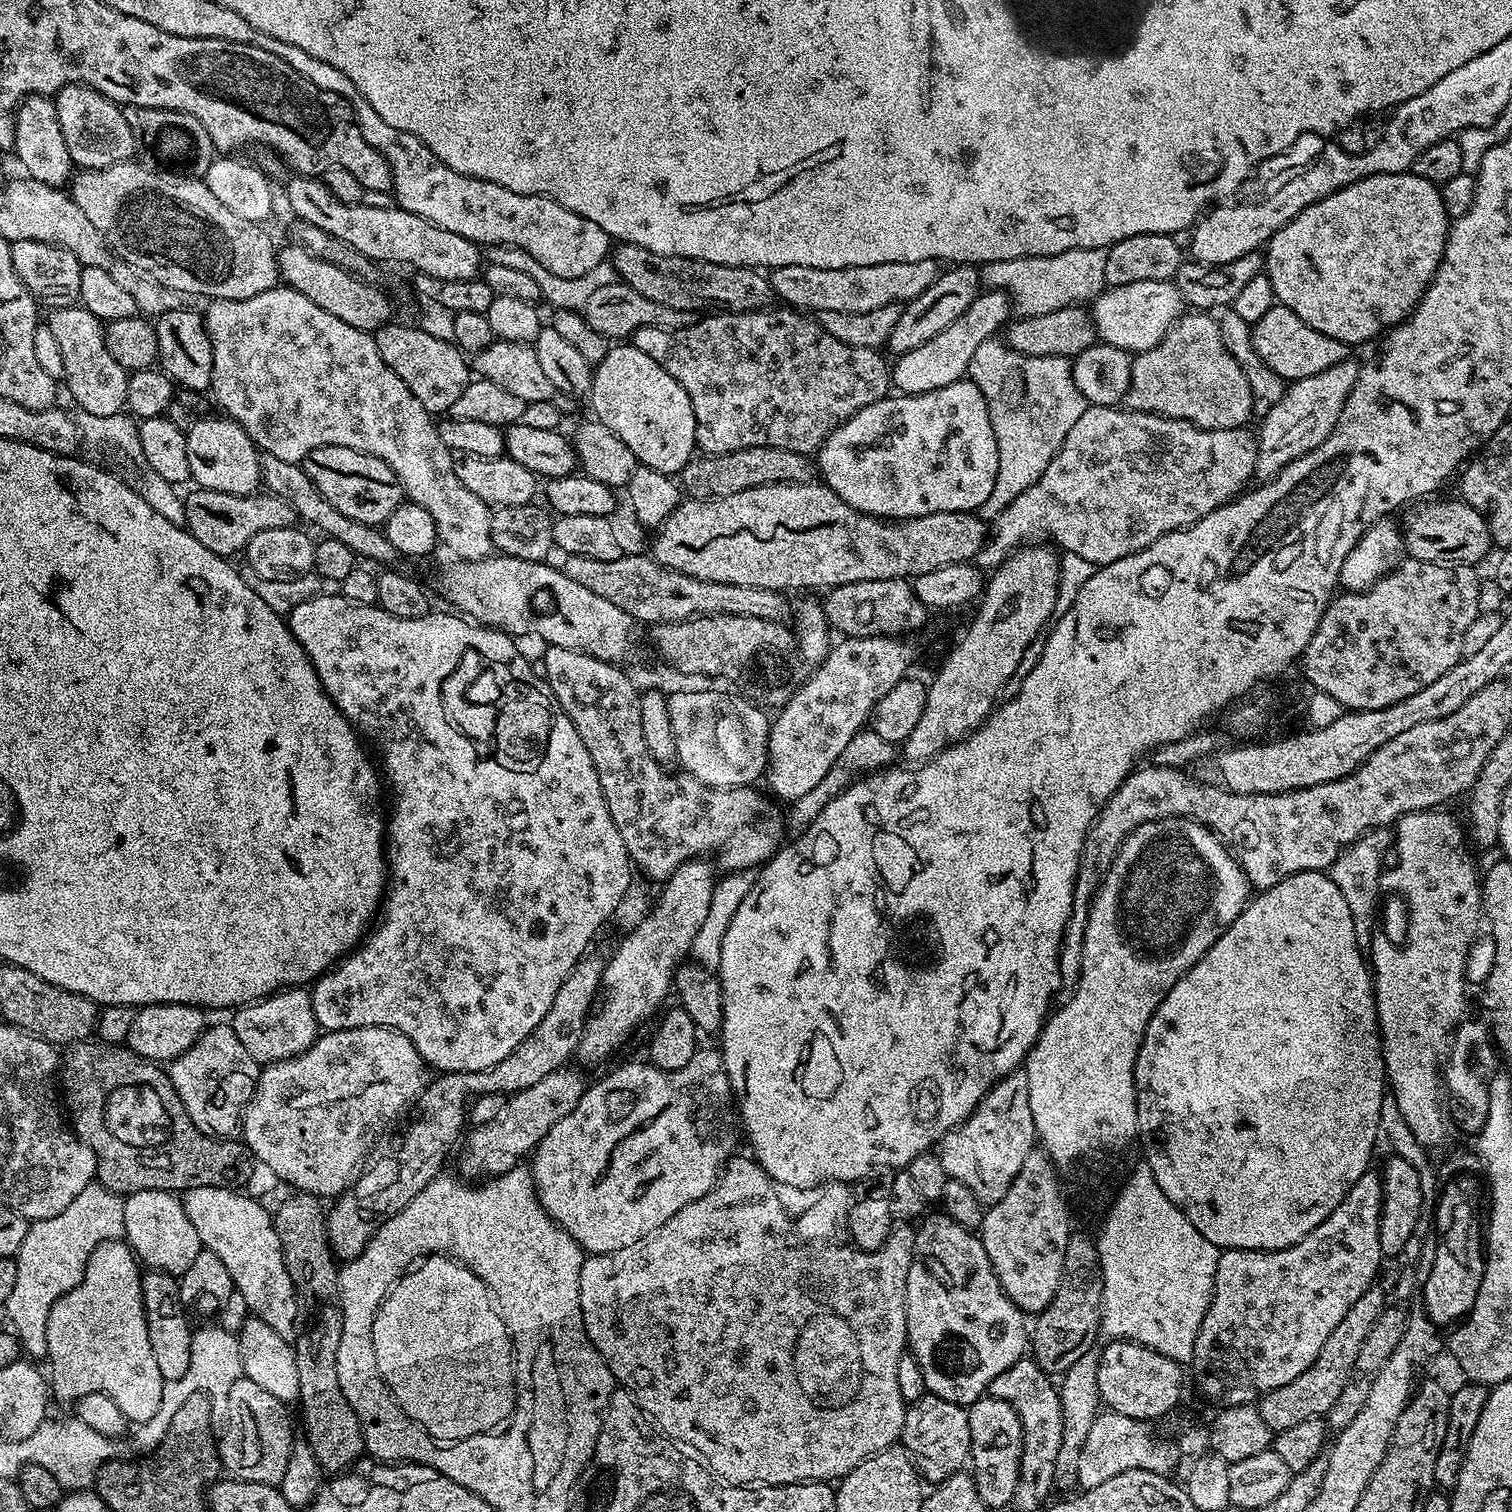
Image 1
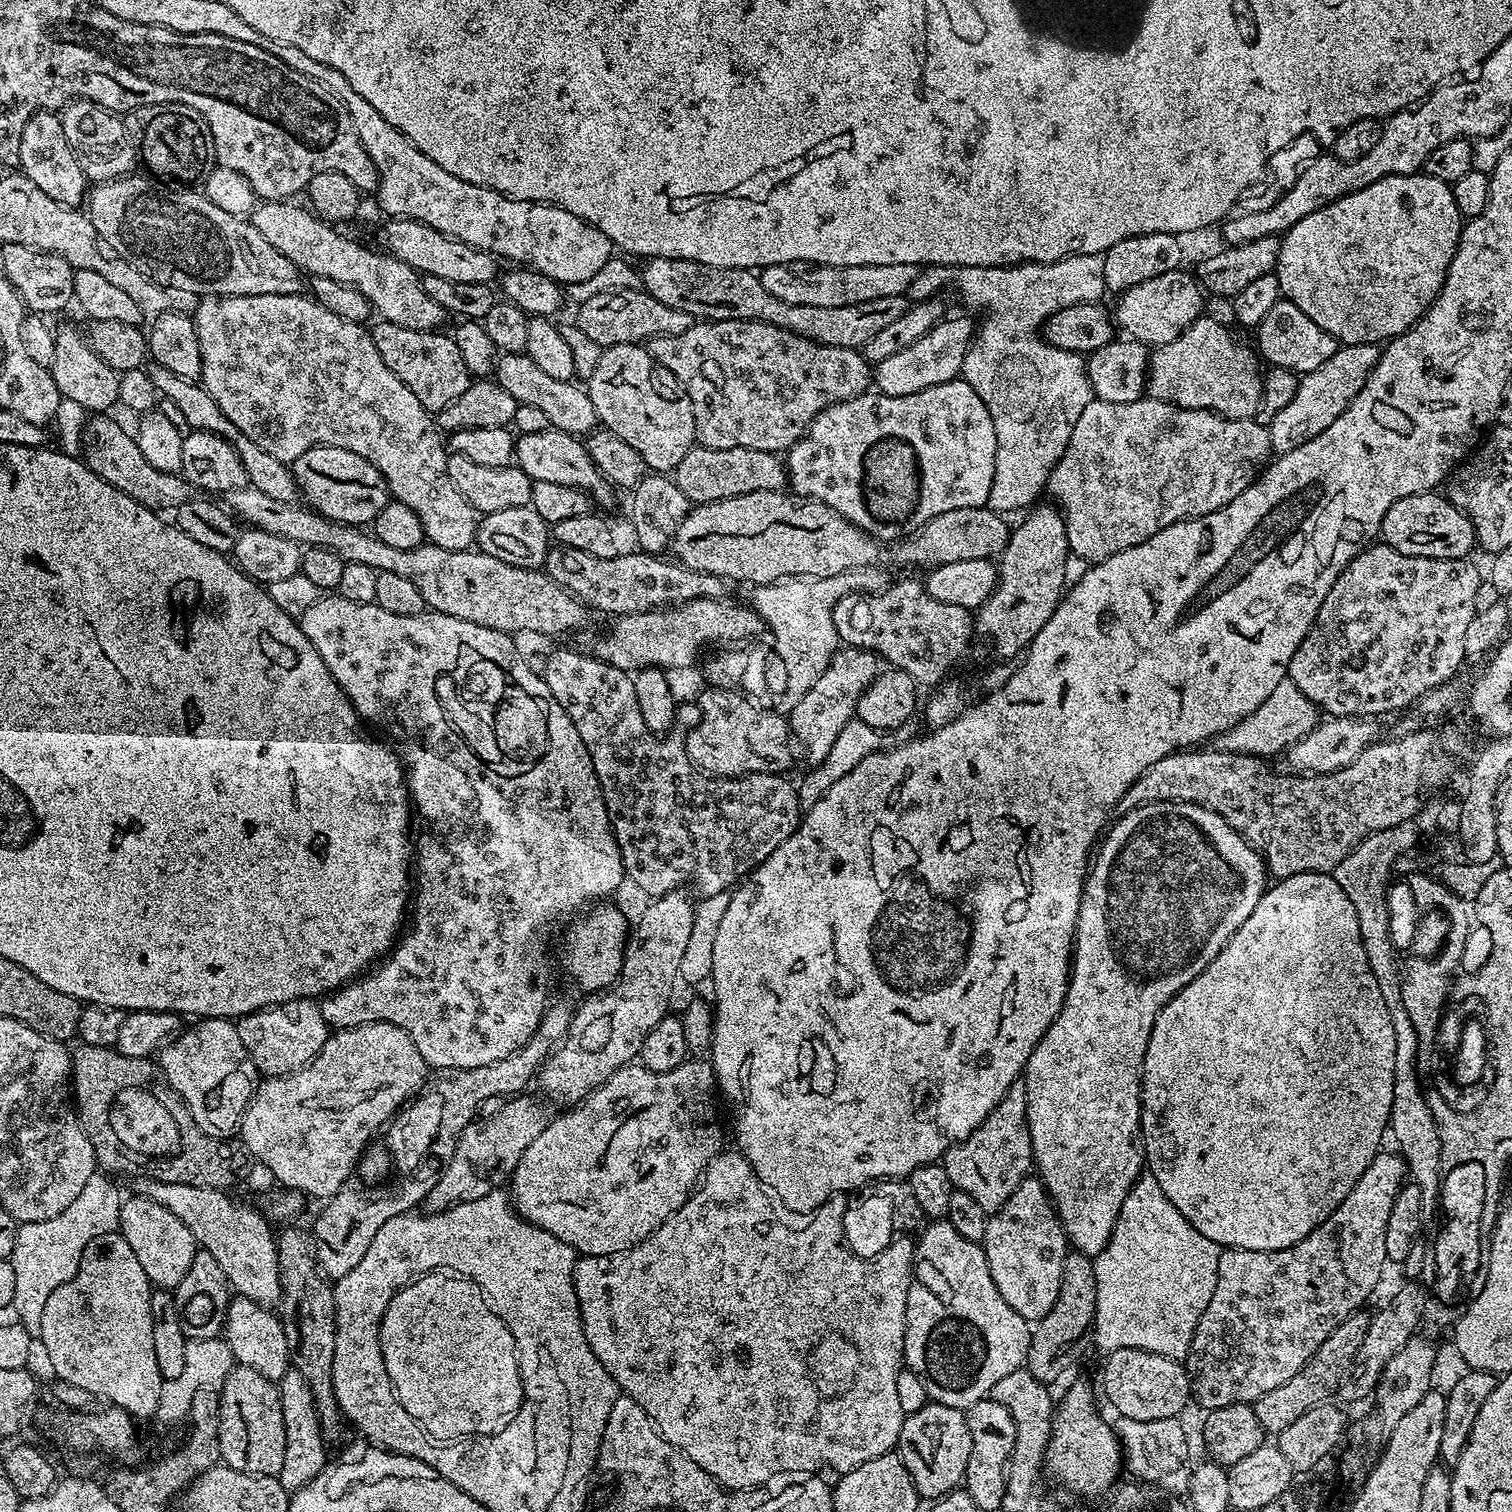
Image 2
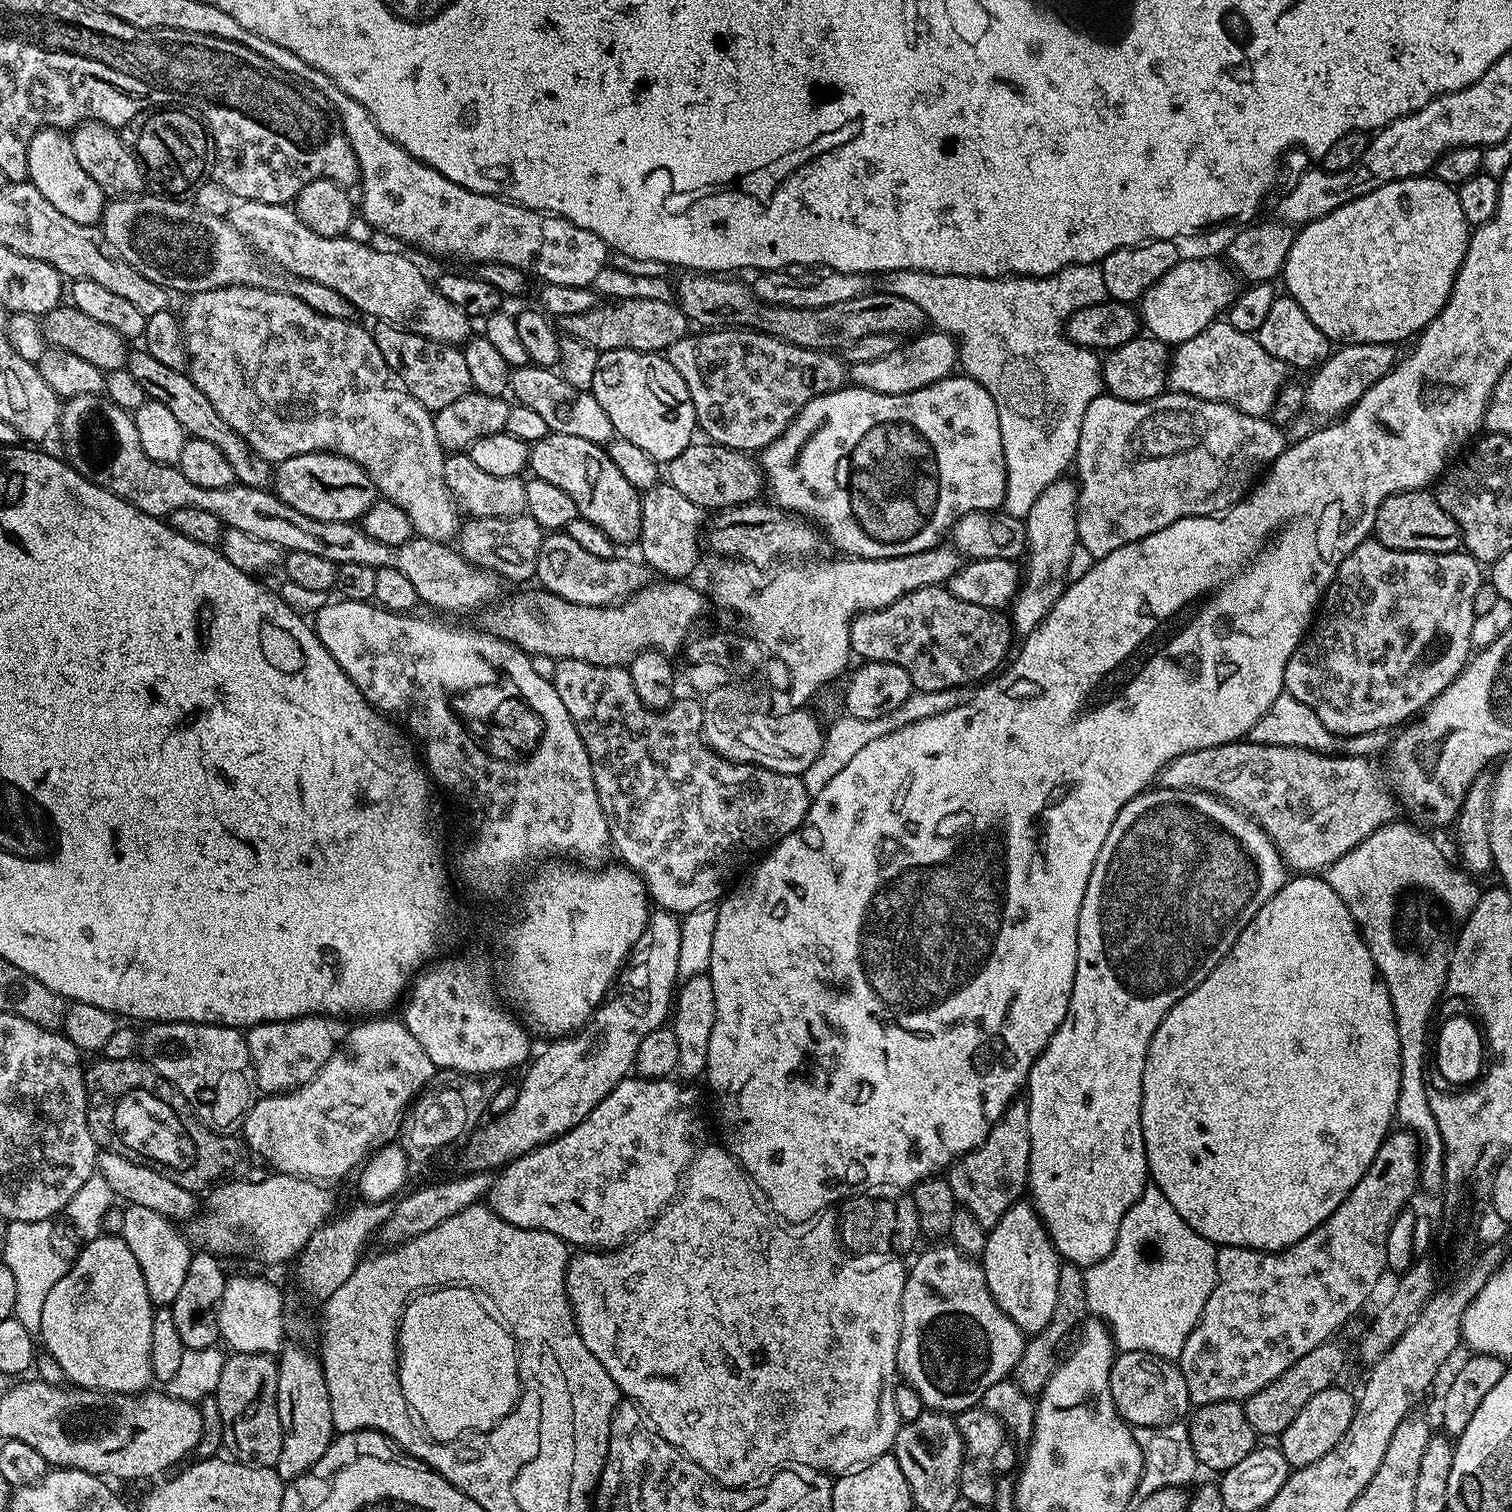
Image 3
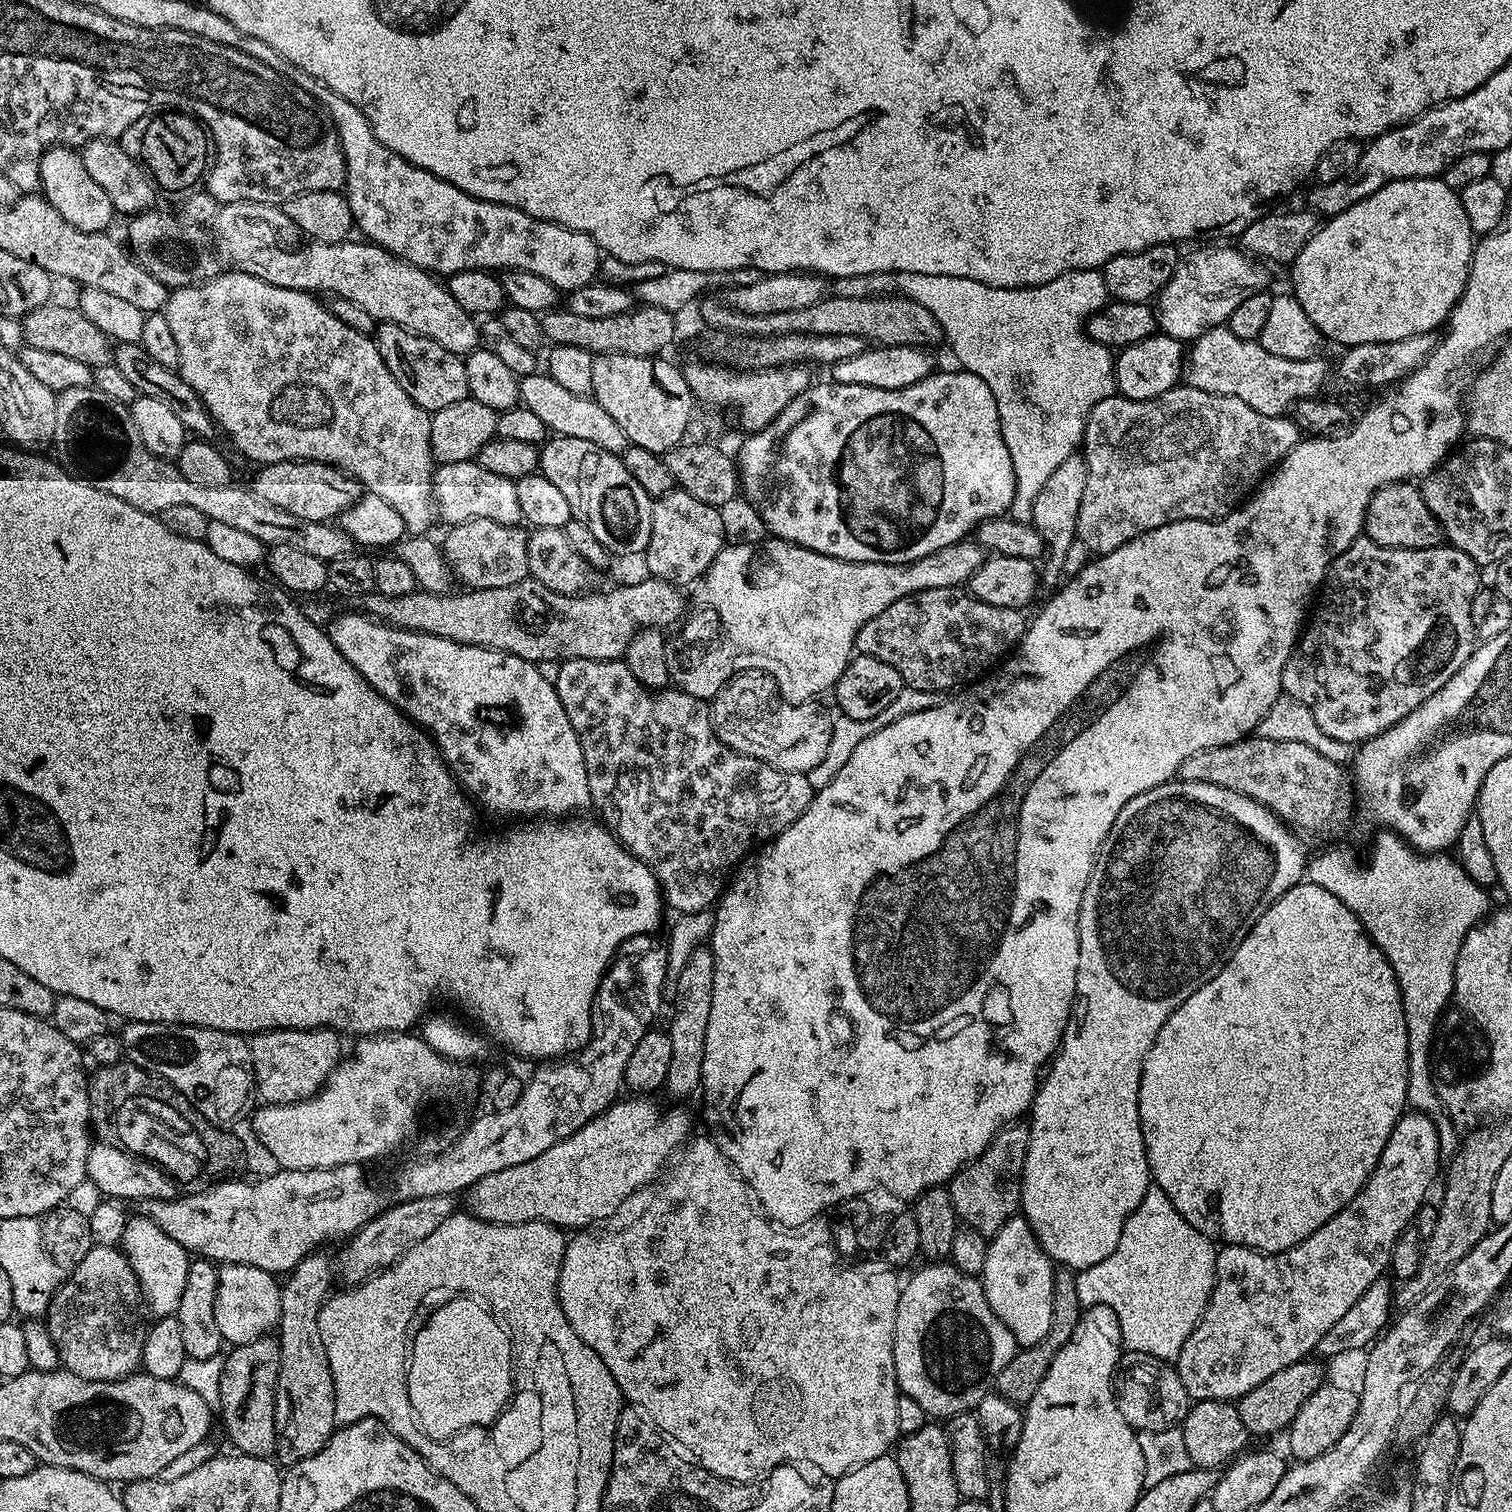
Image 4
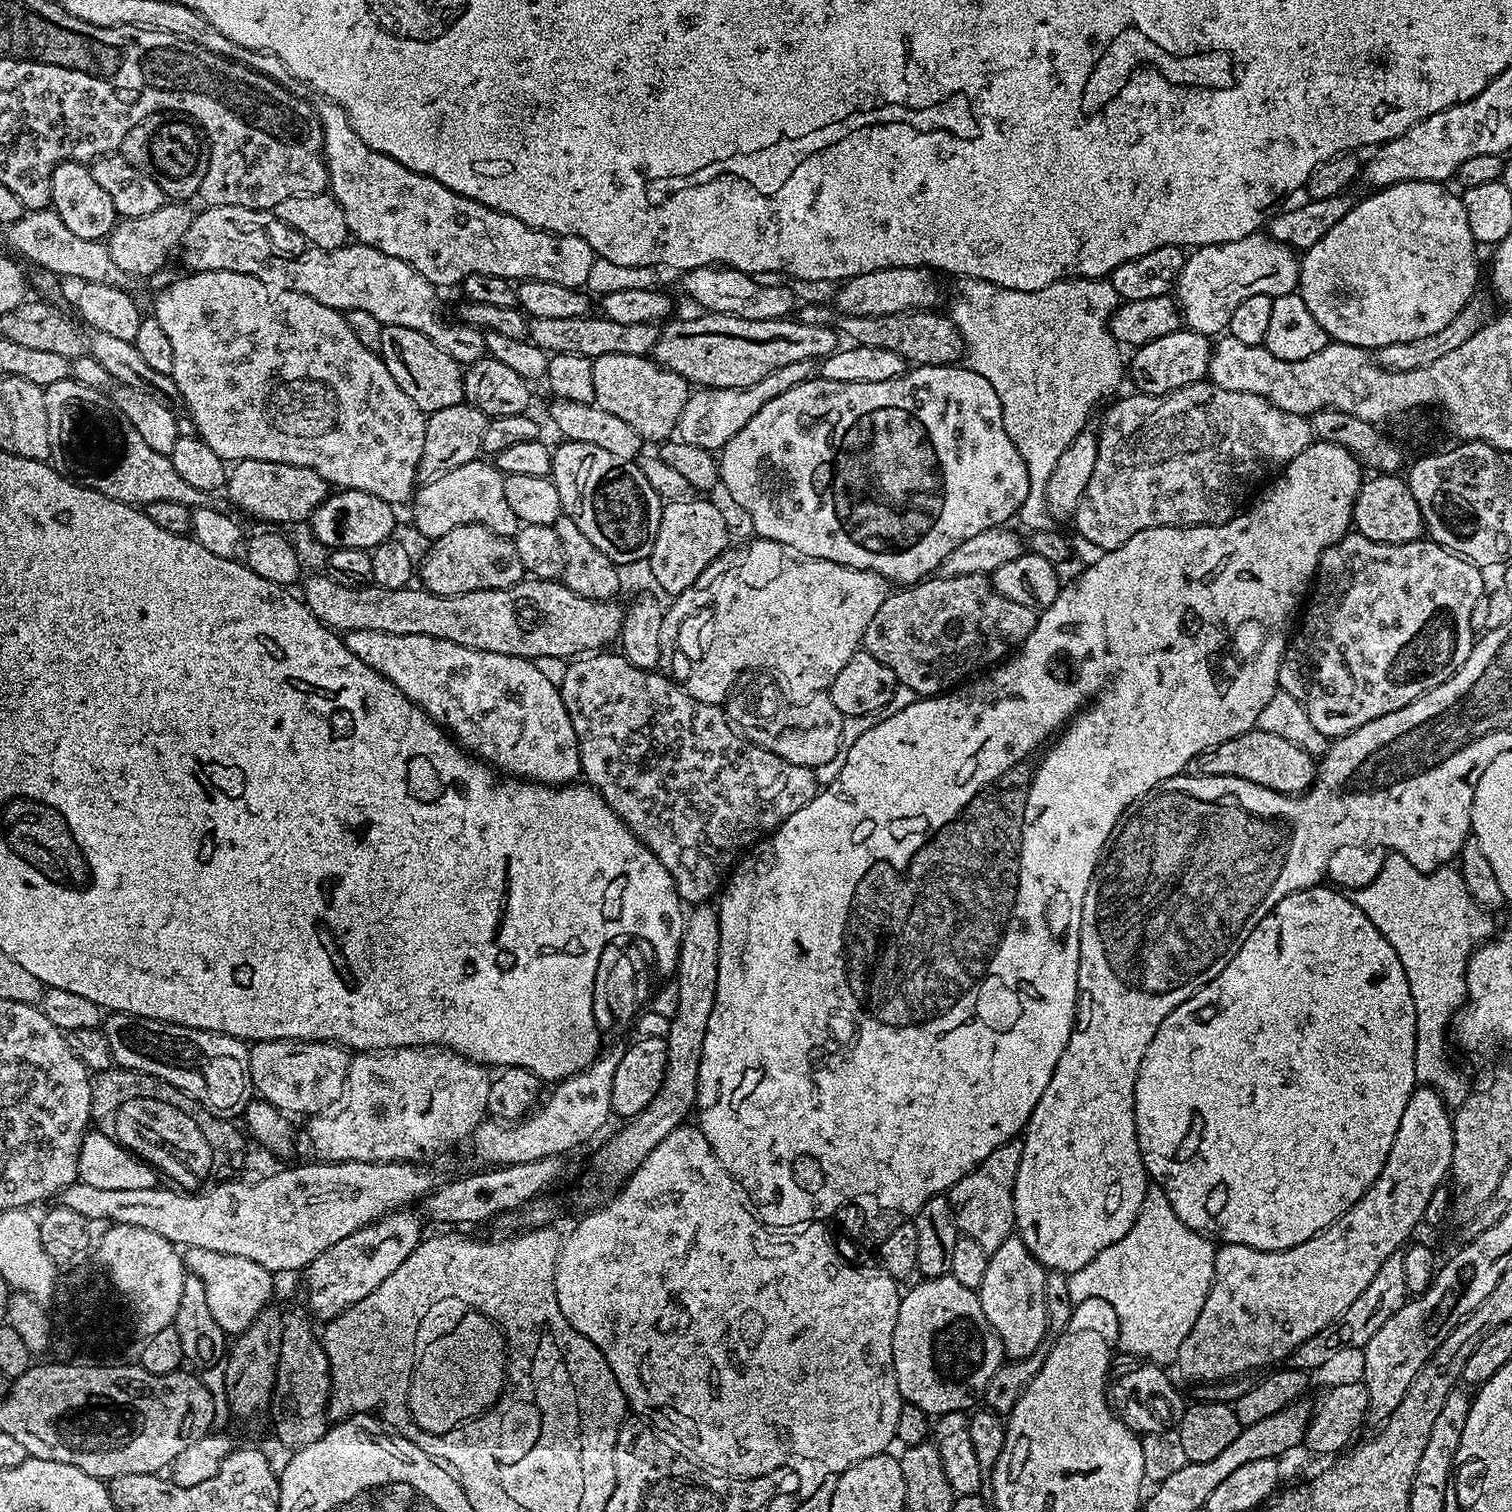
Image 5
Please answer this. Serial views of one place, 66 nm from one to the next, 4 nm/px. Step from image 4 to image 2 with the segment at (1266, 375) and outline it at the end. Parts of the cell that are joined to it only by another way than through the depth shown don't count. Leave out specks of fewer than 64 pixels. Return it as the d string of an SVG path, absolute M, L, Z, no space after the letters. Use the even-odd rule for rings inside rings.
M1201 314L1174 342L1159 345L1151 353L1147 395L1153 400L1177 404L1179 408L1216 412L1227 420L1253 419L1261 407L1261 361L1251 347L1243 348L1208 315Z

